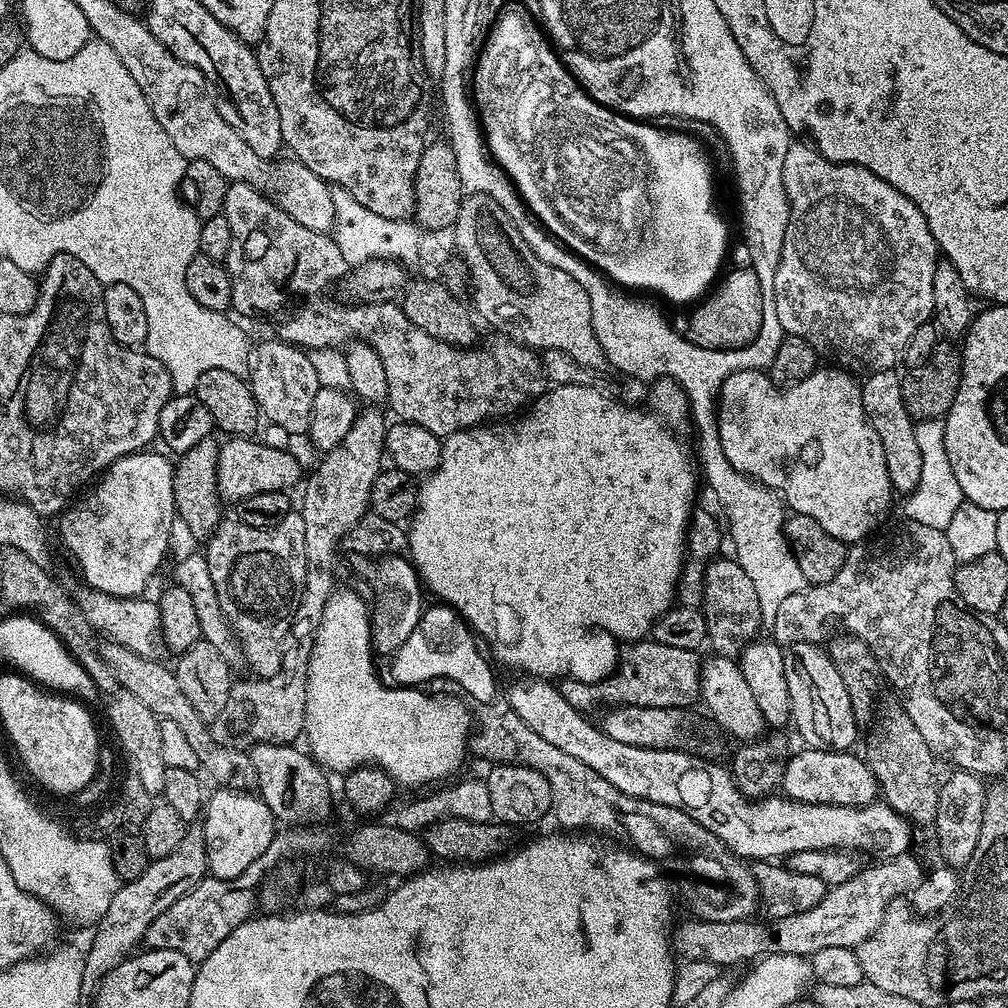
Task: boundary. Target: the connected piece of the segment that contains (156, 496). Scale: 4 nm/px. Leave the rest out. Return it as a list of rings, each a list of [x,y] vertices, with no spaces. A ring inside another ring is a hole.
[[[152,451],[132,452],[129,456],[115,460],[91,485],[92,493],[89,496],[81,495],[59,517],[60,538],[76,559],[84,578],[83,583],[95,592],[117,598],[140,596],[168,552],[168,543],[172,540],[172,523],[175,525],[178,520],[174,502],[174,464],[171,459],[167,460],[169,457],[163,451]]]

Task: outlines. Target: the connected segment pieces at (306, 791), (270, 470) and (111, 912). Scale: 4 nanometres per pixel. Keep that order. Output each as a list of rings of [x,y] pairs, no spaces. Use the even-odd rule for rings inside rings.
[[[255,743],[247,749],[247,758],[254,766],[256,775],[255,791],[260,799],[270,806],[277,821],[288,823],[288,826],[316,826],[319,820],[324,820],[332,812],[332,796],[328,793],[328,780],[325,769],[321,768],[307,751],[299,752],[292,744],[262,744]]]
[[[228,438],[225,441],[220,444],[216,483],[225,501],[235,502],[254,494],[292,490],[296,483],[301,483],[300,464],[286,449],[275,448],[272,444],[259,444],[256,438]]]
[[[189,827],[174,854],[166,854],[166,858],[152,860],[148,869],[138,874],[138,878],[121,883],[110,901],[110,906],[107,907],[106,914],[94,925],[92,933],[96,933],[84,952],[81,997],[95,997],[96,987],[104,981],[106,974],[110,974],[114,966],[118,966],[137,951],[150,922],[154,922],[154,918],[158,918],[162,910],[170,910],[170,906],[174,906],[178,898],[182,898],[207,875],[209,871],[204,849],[204,833],[199,827]]]

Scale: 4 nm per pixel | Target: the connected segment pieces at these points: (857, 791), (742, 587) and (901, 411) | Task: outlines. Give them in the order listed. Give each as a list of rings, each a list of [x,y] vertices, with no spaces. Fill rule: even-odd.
[[[826,748],[803,749],[791,757],[784,771],[782,792],[789,800],[801,800],[803,804],[841,804],[850,808],[863,808],[878,796],[878,785],[867,763],[851,751],[833,752]]]
[[[717,558],[704,569],[702,581],[702,611],[708,623],[708,638],[721,656],[739,657],[744,645],[761,635],[760,603],[746,570],[735,558]]]
[[[896,370],[874,372],[863,377],[860,389],[862,406],[874,430],[878,430],[878,438],[882,438],[882,451],[886,454],[886,470],[890,474],[893,493],[907,494],[914,491],[922,479],[922,450],[918,450],[916,424],[906,410],[906,402],[902,402],[901,379],[901,373]]]

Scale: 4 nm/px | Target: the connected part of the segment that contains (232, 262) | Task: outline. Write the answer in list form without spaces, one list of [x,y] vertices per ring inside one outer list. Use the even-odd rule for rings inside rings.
[[[229,183],[222,214],[226,222],[230,222],[230,250],[226,267],[230,274],[232,308],[244,316],[289,316],[292,320],[298,319],[304,308],[304,320],[312,328],[284,328],[278,332],[278,336],[285,344],[294,344],[305,350],[339,349],[353,342],[368,344],[376,351],[378,358],[382,358],[382,366],[386,366],[387,403],[392,404],[403,423],[417,424],[430,430],[430,434],[447,438],[455,432],[465,432],[467,428],[511,417],[529,402],[544,395],[546,377],[541,357],[515,339],[500,338],[504,340],[494,341],[492,352],[487,352],[480,346],[456,347],[414,326],[414,322],[406,318],[399,303],[341,302],[324,296],[324,291],[335,280],[336,283],[343,281],[349,271],[350,266],[346,258],[342,258],[342,250],[338,250],[331,235],[298,226],[298,222],[294,222],[290,214],[282,211],[273,200],[263,196],[254,186]]]

